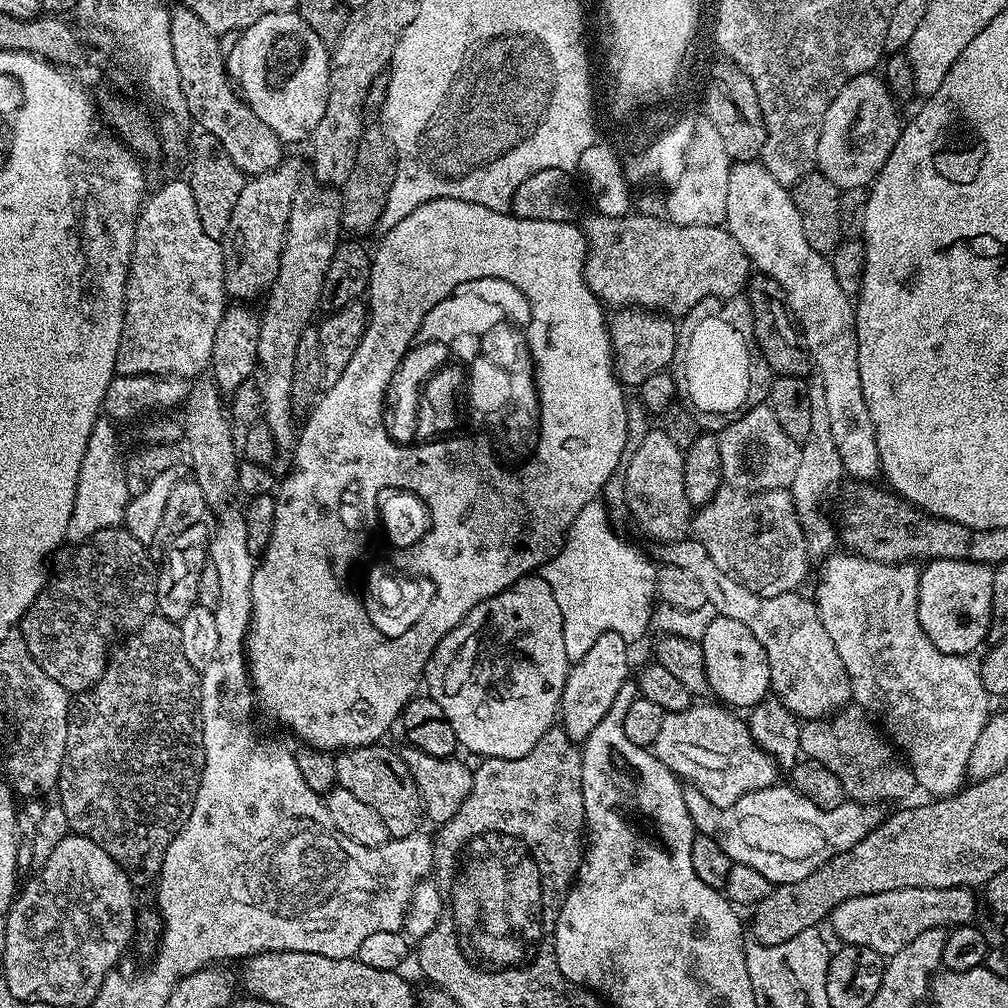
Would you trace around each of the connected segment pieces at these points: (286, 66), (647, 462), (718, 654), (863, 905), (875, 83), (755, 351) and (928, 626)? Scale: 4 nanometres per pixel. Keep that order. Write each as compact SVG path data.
M275 12L274 14L266 14L262 18L258 18L258 22L254 22L250 27L243 29L238 38L238 44L234 46L234 50L226 58L226 71L233 81L238 85L239 95L250 106L250 110L254 110L254 114L258 118L262 118L262 122L266 122L266 126L270 126L270 130L274 130L274 134L278 134L281 142L288 140L304 140L307 141L311 137L312 131L318 126L322 114L326 114L326 98L330 94L330 59L329 45L322 42L322 38L318 38L318 34L314 34L314 30L310 30L310 26L306 26L306 22L302 22L302 18L295 12Z
M649 430L635 448L626 462L628 470L622 476L626 505L641 528L656 542L685 539L692 526L694 505L686 498L684 452L674 446L670 434L663 430Z
M717 615L707 627L702 643L708 686L717 701L736 710L751 710L758 701L769 695L772 679L770 666L766 662L766 650L762 650L758 638L754 638L754 634L750 634L742 622Z
M950 886L949 888L903 888L902 890L886 890L882 894L866 894L858 898L850 898L842 901L830 917L832 932L840 939L841 945L853 944L854 946L866 946L874 950L882 957L890 957L898 954L906 942L918 938L918 934L925 933L934 927L951 929L961 924L972 924L972 911L976 908L976 900L973 889Z
M865 74L850 78L842 90L830 102L830 110L820 123L816 168L830 178L839 188L868 188L876 175L886 166L890 150L898 142L902 131L902 119L898 102L876 74Z
M744 294L706 298L679 321L676 347L678 365L684 371L682 388L688 391L687 403L701 429L730 426L743 412L767 401L774 373L760 353L754 324L751 306Z
M929 560L923 565L918 586L918 618L922 622L922 630L926 630L930 642L934 642L940 652L967 657L972 648L972 620L976 620L981 630L991 624L992 574L993 569L989 565L969 560Z

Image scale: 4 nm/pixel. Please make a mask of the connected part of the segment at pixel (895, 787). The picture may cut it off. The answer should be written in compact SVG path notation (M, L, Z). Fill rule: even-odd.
M849 704L834 717L805 721L799 732L801 753L809 760L821 762L828 770L838 775L845 795L857 803L880 804L884 802L882 800L904 798L917 787L913 770L909 767L905 757L895 750L892 742L881 734L879 727L877 725L875 727L871 719L868 719L869 721L866 719L868 719L867 713L860 705Z

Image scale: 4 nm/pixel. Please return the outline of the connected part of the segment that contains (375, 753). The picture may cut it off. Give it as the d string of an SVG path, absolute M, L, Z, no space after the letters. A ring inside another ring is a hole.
M377 742L341 751L336 756L336 782L339 787L350 790L354 798L366 802L366 806L386 822L389 837L409 836L421 831L420 820L425 819L424 804L403 755L384 746Z

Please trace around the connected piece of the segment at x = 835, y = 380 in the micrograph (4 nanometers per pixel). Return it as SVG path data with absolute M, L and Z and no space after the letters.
M737 160L730 170L730 183L726 189L726 214L724 224L728 233L752 261L757 273L764 273L778 282L789 300L789 308L796 317L804 348L811 356L815 371L822 378L826 390L826 410L830 413L830 434L834 434L834 446L844 463L844 471L853 480L872 482L881 475L880 455L876 445L874 422L862 394L862 374L858 374L858 338L856 337L856 310L853 301L838 286L834 278L831 259L825 253L814 250L802 234L802 218L798 218L798 206L794 206L792 193L770 174L763 164L754 160Z

